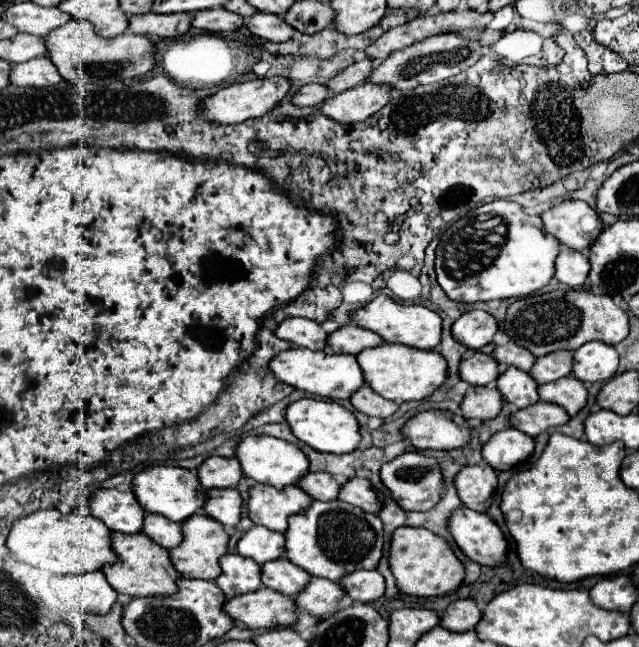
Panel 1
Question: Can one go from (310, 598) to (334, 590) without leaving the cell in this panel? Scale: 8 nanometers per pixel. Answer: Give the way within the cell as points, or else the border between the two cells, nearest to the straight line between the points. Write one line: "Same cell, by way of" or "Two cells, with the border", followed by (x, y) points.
Same cell, by way of (322, 593)

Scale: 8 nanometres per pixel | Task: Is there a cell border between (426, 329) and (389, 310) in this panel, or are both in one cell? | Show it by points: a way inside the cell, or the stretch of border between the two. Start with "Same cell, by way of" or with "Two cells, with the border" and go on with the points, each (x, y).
Same cell, by way of (424, 332)

